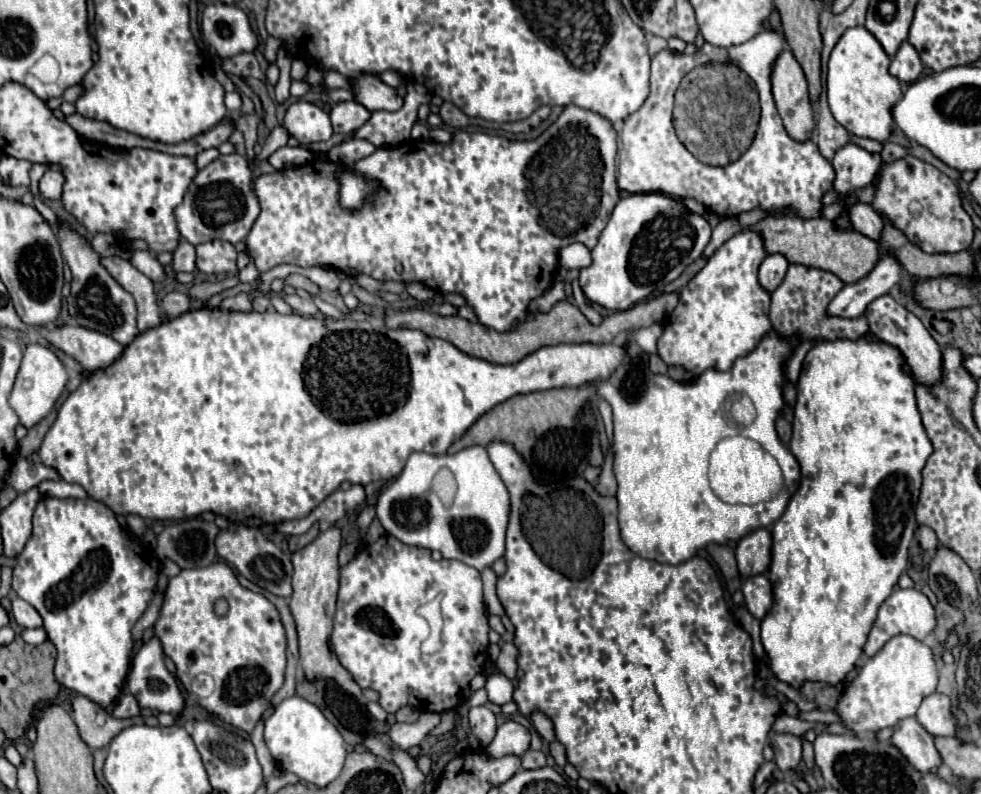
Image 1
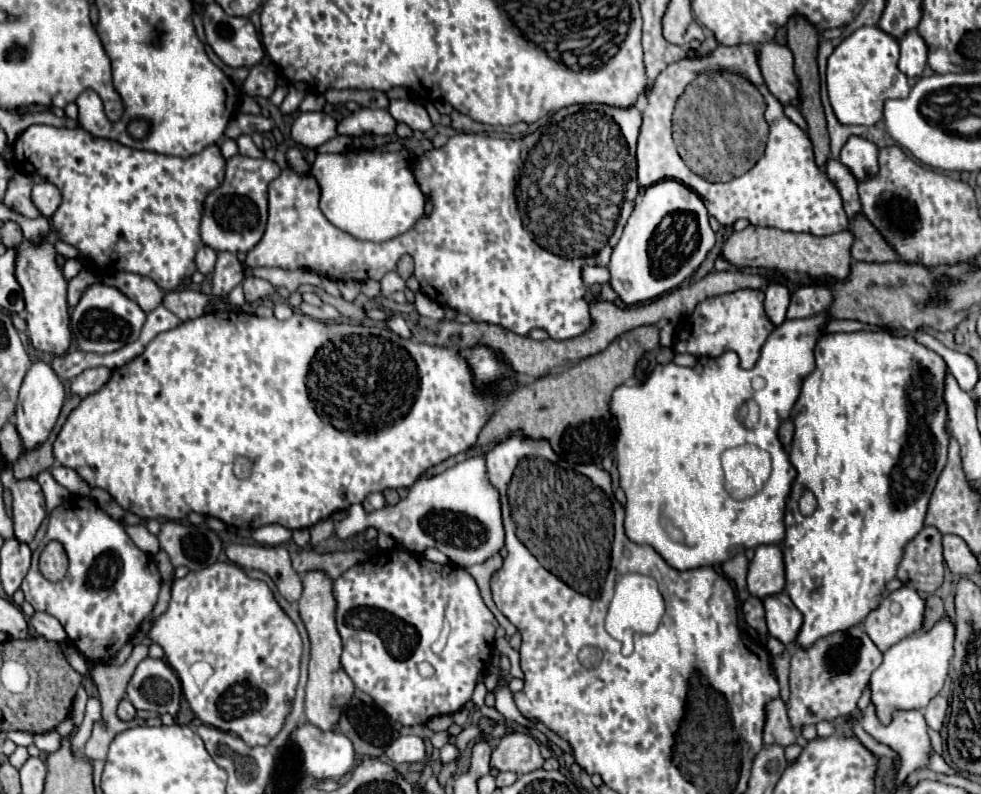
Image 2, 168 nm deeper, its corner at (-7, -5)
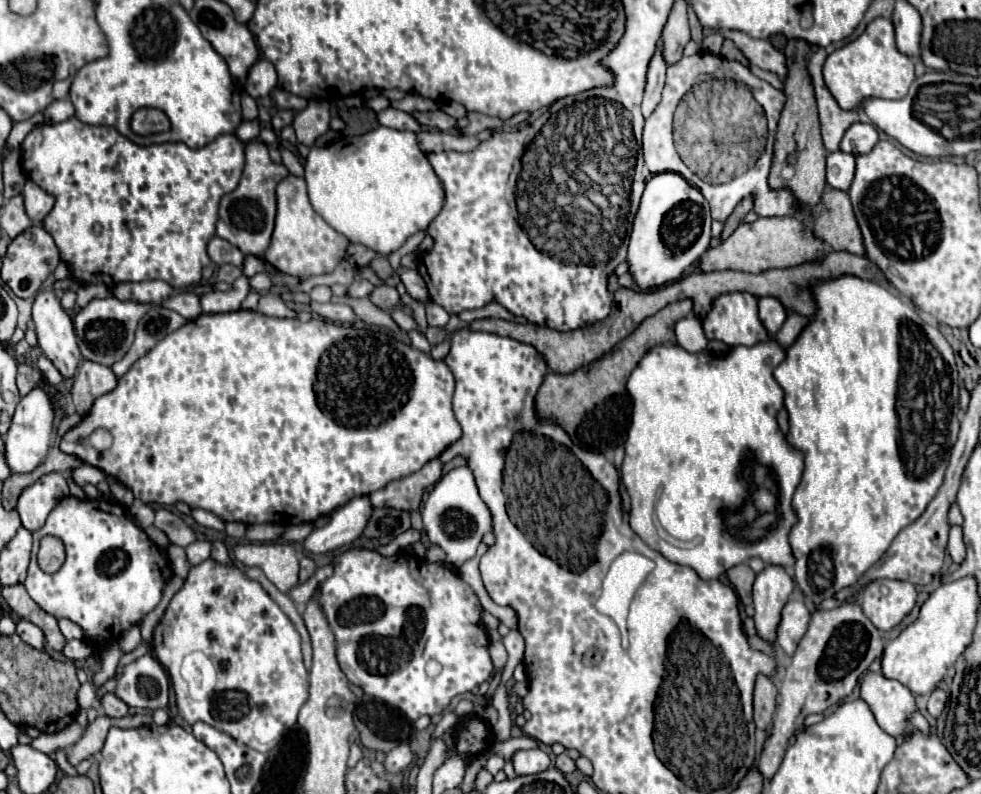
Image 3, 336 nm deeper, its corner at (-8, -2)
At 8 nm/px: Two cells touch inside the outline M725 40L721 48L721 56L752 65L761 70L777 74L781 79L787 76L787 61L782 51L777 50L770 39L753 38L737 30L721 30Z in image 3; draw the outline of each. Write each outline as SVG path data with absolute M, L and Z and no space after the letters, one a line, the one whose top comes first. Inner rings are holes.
M721 30L725 39L731 39L735 46L744 54L746 61L777 74L781 79L787 76L787 61L782 51L777 50L770 39L753 38L737 30Z
M731 39L724 40L720 51L721 56L723 56L724 58L741 62L741 64L743 65L748 65L748 61L746 61L744 54L741 53L741 50L739 50L739 48L735 46Z

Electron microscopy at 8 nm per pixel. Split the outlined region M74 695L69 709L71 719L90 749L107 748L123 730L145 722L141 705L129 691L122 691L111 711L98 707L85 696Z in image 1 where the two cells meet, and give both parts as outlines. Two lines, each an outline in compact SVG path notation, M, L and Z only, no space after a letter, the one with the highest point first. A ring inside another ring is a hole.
M123 690L117 703L111 709L112 716L120 719L141 717L141 705L131 692Z
M74 695L75 697L71 701L71 708L69 709L71 719L78 728L79 736L81 736L83 742L85 742L90 749L107 748L111 740L123 732L123 730L131 728L131 726L143 725L145 722L143 717L133 717L129 719L115 718L112 716L111 711L98 707L98 705L93 704L89 698Z

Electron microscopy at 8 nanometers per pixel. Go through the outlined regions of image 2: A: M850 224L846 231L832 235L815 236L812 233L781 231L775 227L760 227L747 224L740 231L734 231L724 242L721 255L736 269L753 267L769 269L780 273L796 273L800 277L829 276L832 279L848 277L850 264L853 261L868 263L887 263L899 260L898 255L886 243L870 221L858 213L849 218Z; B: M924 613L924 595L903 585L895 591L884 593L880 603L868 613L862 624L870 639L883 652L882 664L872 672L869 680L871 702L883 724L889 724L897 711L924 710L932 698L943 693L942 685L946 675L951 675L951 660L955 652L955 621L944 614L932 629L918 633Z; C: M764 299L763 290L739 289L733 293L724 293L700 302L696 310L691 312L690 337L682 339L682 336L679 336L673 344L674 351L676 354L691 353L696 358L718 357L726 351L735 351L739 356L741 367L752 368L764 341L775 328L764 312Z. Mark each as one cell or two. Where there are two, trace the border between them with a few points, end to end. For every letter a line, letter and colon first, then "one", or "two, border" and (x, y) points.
A: two, border (847, 229), (853, 237), (849, 247), (849, 255), (853, 260)
B: two, border (917, 633), (904, 636), (883, 652)
C: one

